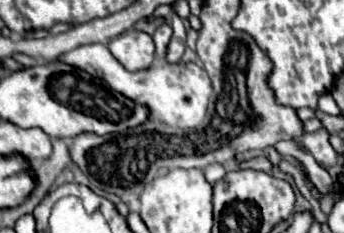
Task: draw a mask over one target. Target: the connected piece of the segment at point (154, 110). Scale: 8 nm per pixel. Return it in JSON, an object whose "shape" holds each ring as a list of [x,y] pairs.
{"shape":[[[105,44],[79,46],[77,50],[61,54],[61,58],[57,60],[89,72],[91,76],[105,80],[111,86],[111,90],[121,92],[123,96],[135,100],[137,104],[149,106],[151,120],[155,122],[165,122],[175,128],[193,128],[193,126],[199,126],[205,118],[209,96],[211,96],[211,80],[207,72],[193,62],[151,66],[149,70],[129,72],[119,64],[119,60],[109,52]]]}

